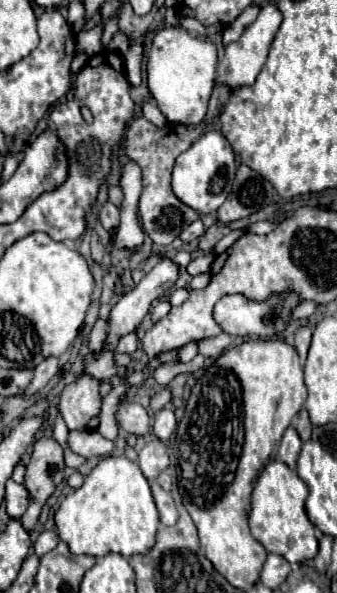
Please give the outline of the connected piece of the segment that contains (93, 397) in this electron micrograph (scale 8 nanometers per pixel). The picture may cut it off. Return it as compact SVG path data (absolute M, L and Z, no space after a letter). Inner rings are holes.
M81 377L61 391L59 411L69 431L85 431L89 421L101 411L99 381L93 377Z

